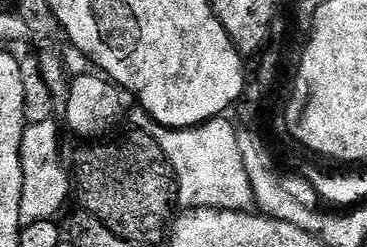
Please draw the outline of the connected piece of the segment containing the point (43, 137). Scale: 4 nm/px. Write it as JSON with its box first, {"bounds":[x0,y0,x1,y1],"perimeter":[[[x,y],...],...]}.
{"bounds":[22,118,71,223],"perimeter":[[[53,118],[43,120],[43,124],[28,123],[22,138],[22,223],[48,222],[56,219],[57,213],[71,198],[71,174],[61,163],[61,134],[57,131]]]}

